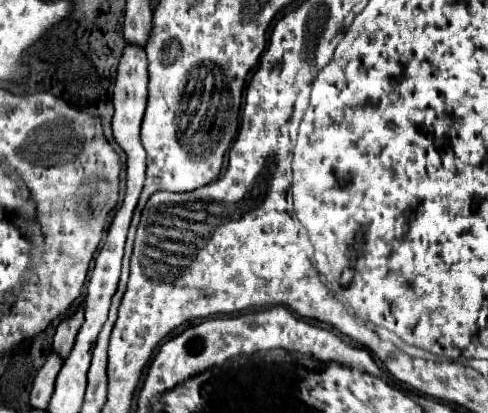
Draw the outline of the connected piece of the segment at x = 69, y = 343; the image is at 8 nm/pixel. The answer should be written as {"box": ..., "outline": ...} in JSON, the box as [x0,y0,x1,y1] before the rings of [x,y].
{"box":[52,309,84,359],"outline":[[[78,309],[72,317],[64,319],[64,321],[58,325],[56,335],[54,335],[54,345],[52,345],[52,347],[54,347],[52,351],[54,351],[58,357],[66,359],[66,357],[70,355],[70,351],[72,351],[72,347],[74,347],[76,333],[78,333],[82,321],[84,321],[84,311]]]}

